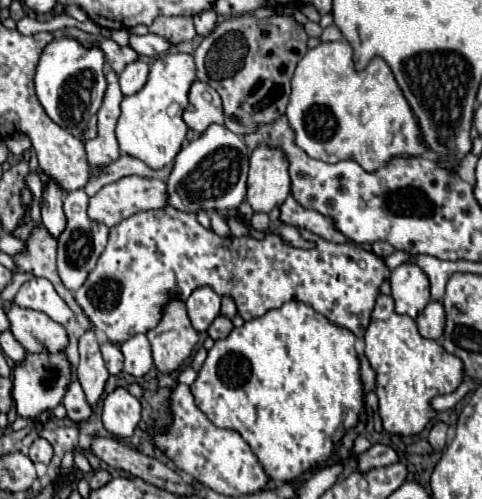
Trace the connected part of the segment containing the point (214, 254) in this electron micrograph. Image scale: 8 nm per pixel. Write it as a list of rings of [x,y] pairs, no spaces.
[[[165,206],[163,210],[145,210],[129,216],[127,220],[111,228],[109,242],[87,282],[75,292],[75,300],[93,322],[93,326],[101,330],[113,344],[123,344],[127,338],[135,334],[145,334],[155,328],[171,294],[187,300],[187,296],[199,286],[211,286],[219,296],[231,296],[243,320],[263,316],[267,310],[279,308],[289,300],[301,300],[327,316],[333,324],[347,328],[357,338],[361,338],[369,324],[379,286],[391,274],[389,268],[379,256],[363,250],[353,242],[333,244],[307,230],[301,230],[301,236],[311,238],[315,242],[315,248],[291,248],[271,232],[267,232],[263,240],[251,236],[241,238],[239,242],[233,238],[223,240],[213,230],[203,228],[197,222],[195,214],[187,214],[171,206]]]

